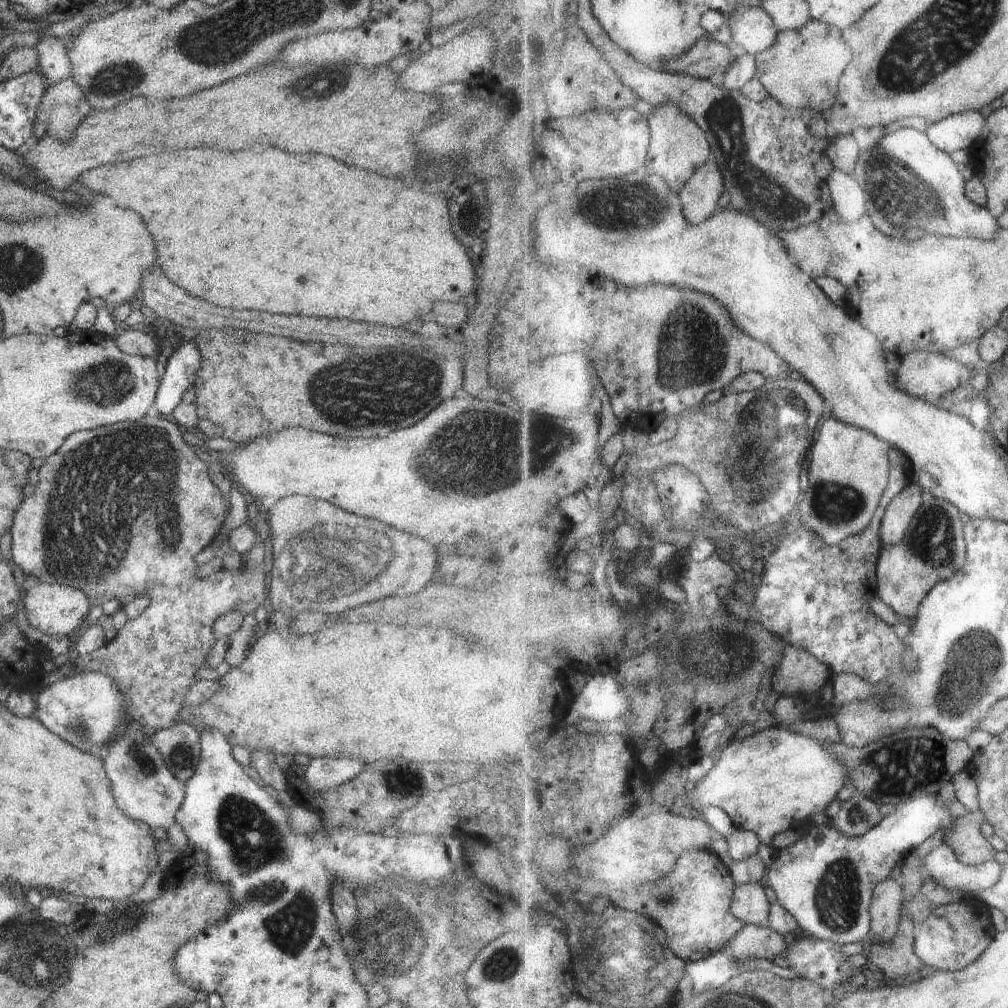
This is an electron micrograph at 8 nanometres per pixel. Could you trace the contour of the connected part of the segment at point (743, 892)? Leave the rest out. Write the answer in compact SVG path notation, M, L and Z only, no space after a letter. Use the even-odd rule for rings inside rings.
M767 884L738 886L734 895L734 914L744 922L769 926L773 913L773 895Z

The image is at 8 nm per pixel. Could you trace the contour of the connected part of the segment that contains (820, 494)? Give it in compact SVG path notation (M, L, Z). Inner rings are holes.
M828 420L814 446L810 488L800 508L804 522L834 545L868 529L890 486L893 463L888 452L890 444L868 430Z

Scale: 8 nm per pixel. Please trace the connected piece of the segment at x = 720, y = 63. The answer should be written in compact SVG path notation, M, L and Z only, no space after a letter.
M700 38L694 50L670 62L670 70L684 72L694 78L708 79L712 72L717 69L724 70L730 64L732 64L732 58L730 58L730 48L726 44L720 44L718 40L710 40L710 38Z

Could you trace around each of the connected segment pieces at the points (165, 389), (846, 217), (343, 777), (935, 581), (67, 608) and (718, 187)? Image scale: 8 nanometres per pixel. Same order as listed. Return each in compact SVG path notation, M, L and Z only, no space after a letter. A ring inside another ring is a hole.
M191 335L190 340L188 341L187 336L187 342L184 345L180 345L172 355L169 357L167 361L167 365L165 368L165 373L160 380L160 384L156 391L156 408L158 408L160 414L162 416L170 417L170 415L174 412L174 408L180 404L180 398L182 398L182 395L188 388L194 386L194 381L196 380L196 373L198 372L198 369L201 367L201 354L198 348L196 348L196 345L192 342Z
M833 172L830 180L832 194L834 194L834 206L840 220L848 224L860 220L866 216L869 207L865 188L860 186L856 176L850 176L846 172Z
M312 758L306 766L305 779L312 790L328 792L354 780L364 767L353 758Z
M925 492L924 506L918 510L912 522L912 528L906 534L906 540L898 546L889 545L882 549L877 570L879 596L900 616L916 619L922 601L937 588L937 585L954 576L964 566L966 540L964 540L962 514L954 503ZM948 538L950 538L950 544L948 544Z
M40 583L22 593L21 604L30 625L52 637L66 637L87 623L91 601L80 589L68 585Z
M704 166L704 170L698 170L696 178L692 178L682 192L682 202L686 202L686 216L690 218L690 222L710 220L718 208L718 200L722 198L722 194L722 172L708 166Z

